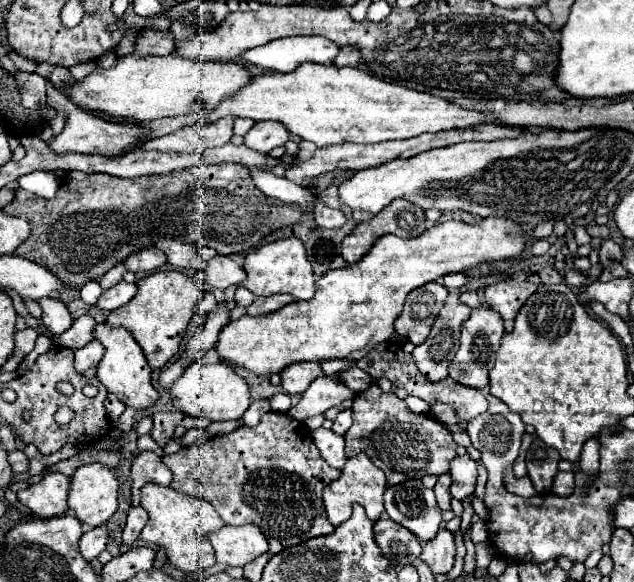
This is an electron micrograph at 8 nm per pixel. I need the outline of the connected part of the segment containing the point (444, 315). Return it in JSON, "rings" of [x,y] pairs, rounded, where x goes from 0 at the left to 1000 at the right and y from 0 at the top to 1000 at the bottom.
{"rings":[[[711,502],[692,543],[686,546],[674,584],[655,595],[655,601],[648,605],[655,629],[674,653],[692,656],[708,646],[705,636],[724,591],[724,560],[737,543],[740,526],[724,515],[724,505]]]}

